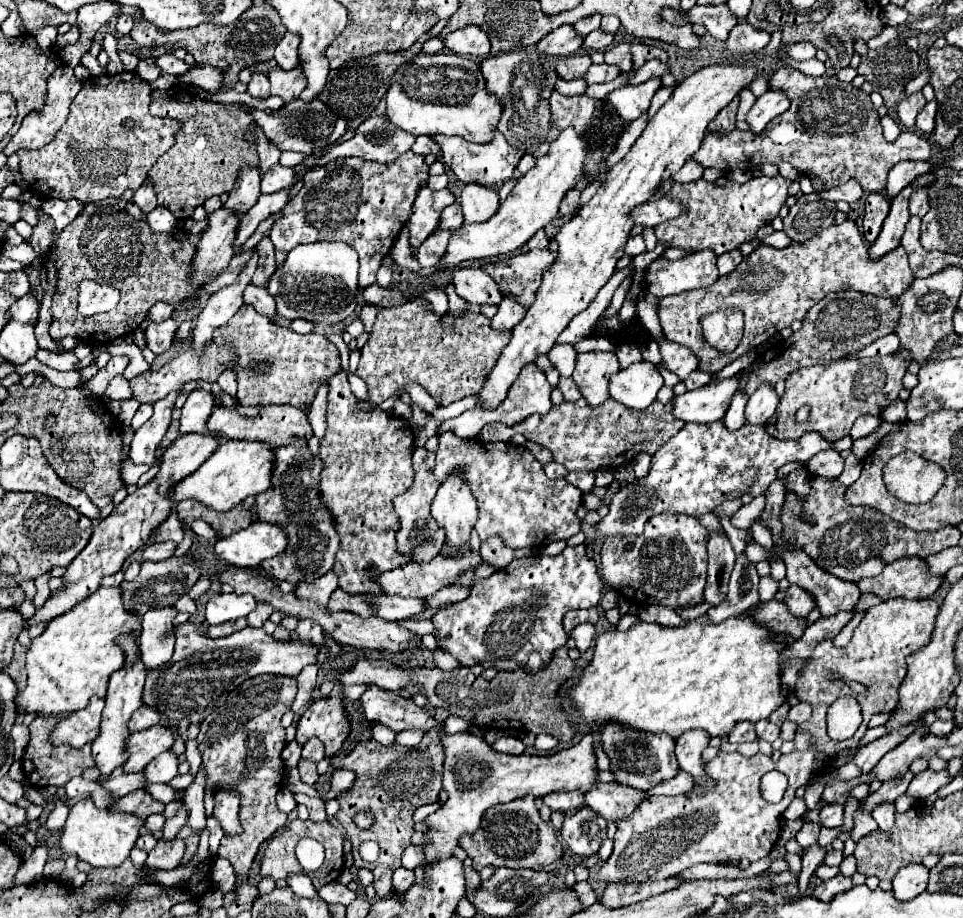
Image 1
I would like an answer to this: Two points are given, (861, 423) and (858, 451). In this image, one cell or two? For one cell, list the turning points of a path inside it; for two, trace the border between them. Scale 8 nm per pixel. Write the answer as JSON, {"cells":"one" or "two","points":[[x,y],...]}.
{"cells":"two","points":[[853,441],[856,441],[860,438],[864,438],[869,434],[872,434],[872,432],[880,428],[880,425],[884,421]]}

